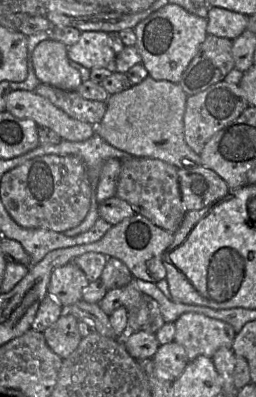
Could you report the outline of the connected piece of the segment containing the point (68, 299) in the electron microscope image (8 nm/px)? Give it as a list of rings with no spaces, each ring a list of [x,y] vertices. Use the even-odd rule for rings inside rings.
[[[69,262],[53,270],[48,285],[48,294],[63,308],[69,308],[82,300],[89,283],[85,273],[76,264]]]

